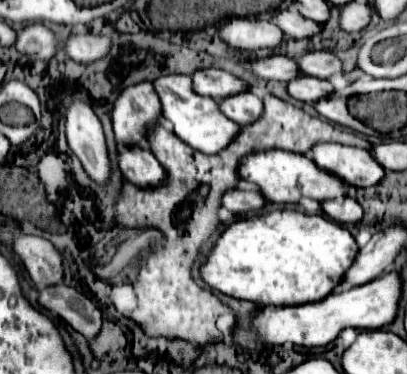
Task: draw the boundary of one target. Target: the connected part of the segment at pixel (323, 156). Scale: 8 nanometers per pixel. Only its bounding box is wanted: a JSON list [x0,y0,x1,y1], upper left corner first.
[310,142,384,195]

